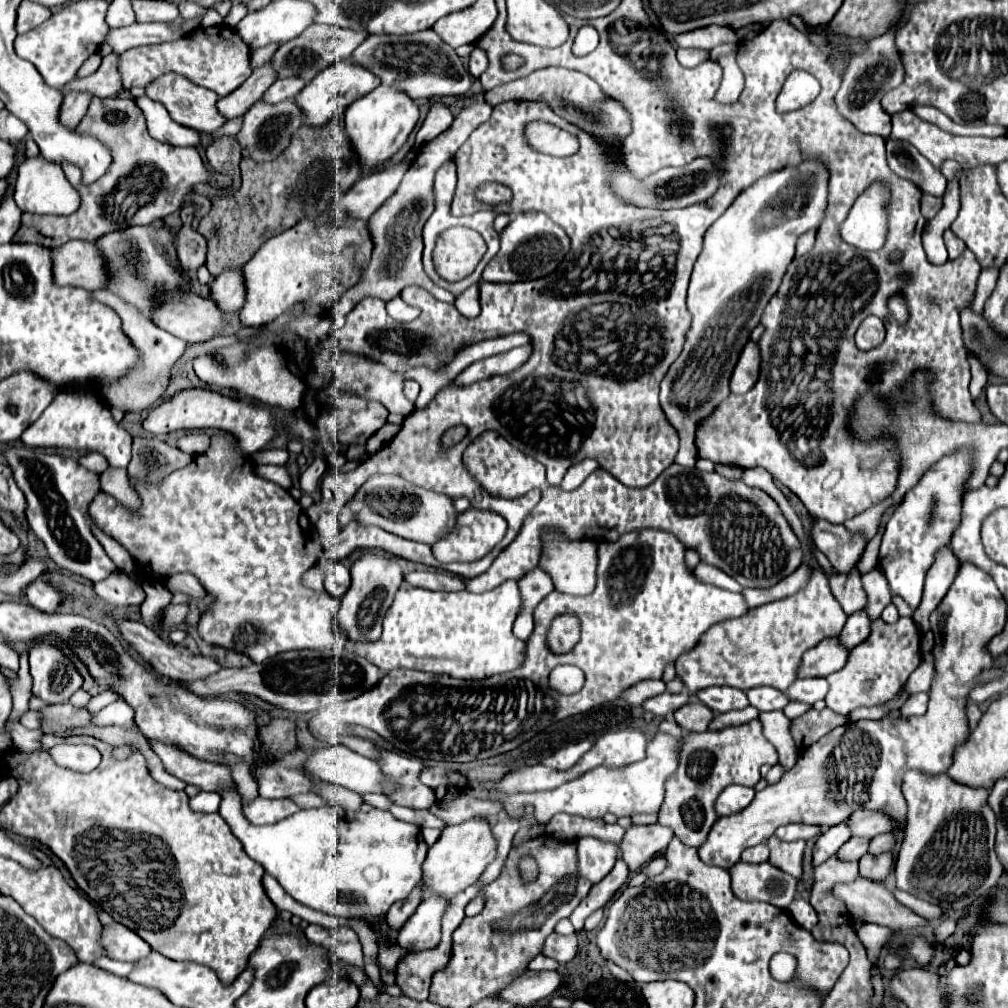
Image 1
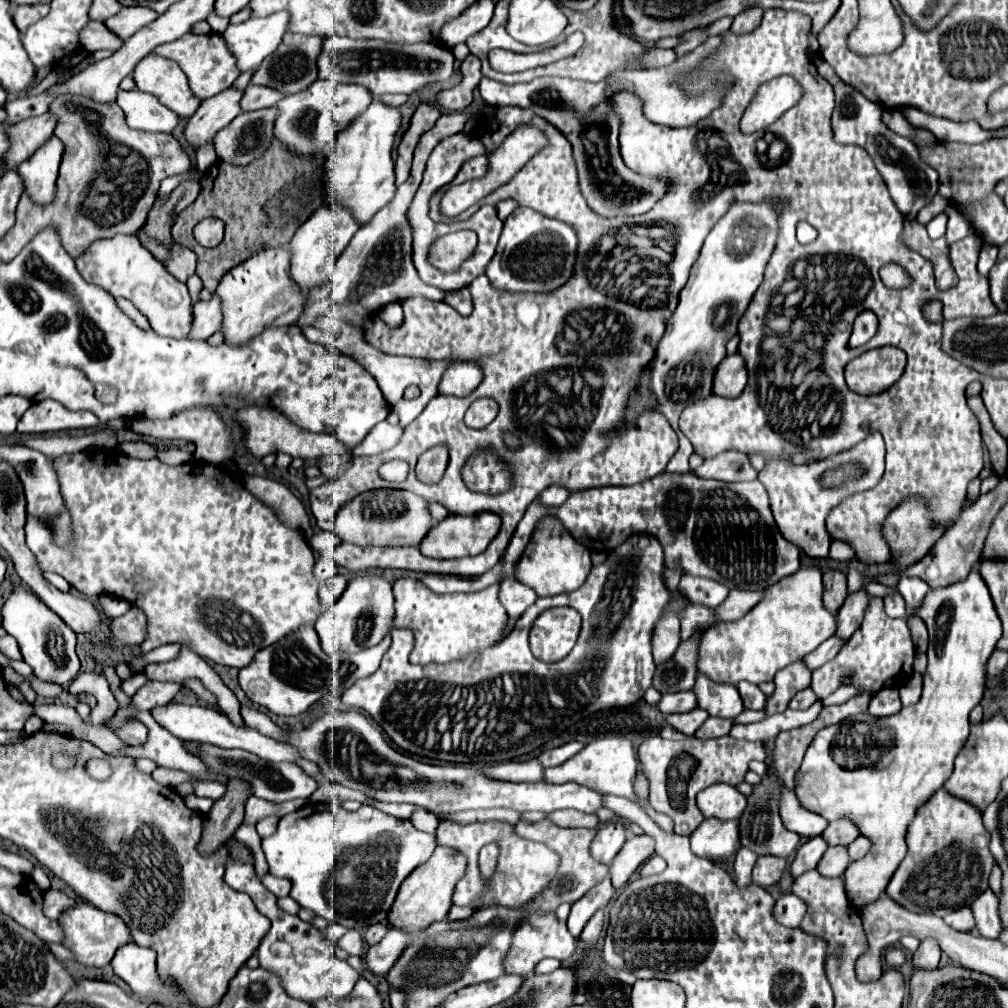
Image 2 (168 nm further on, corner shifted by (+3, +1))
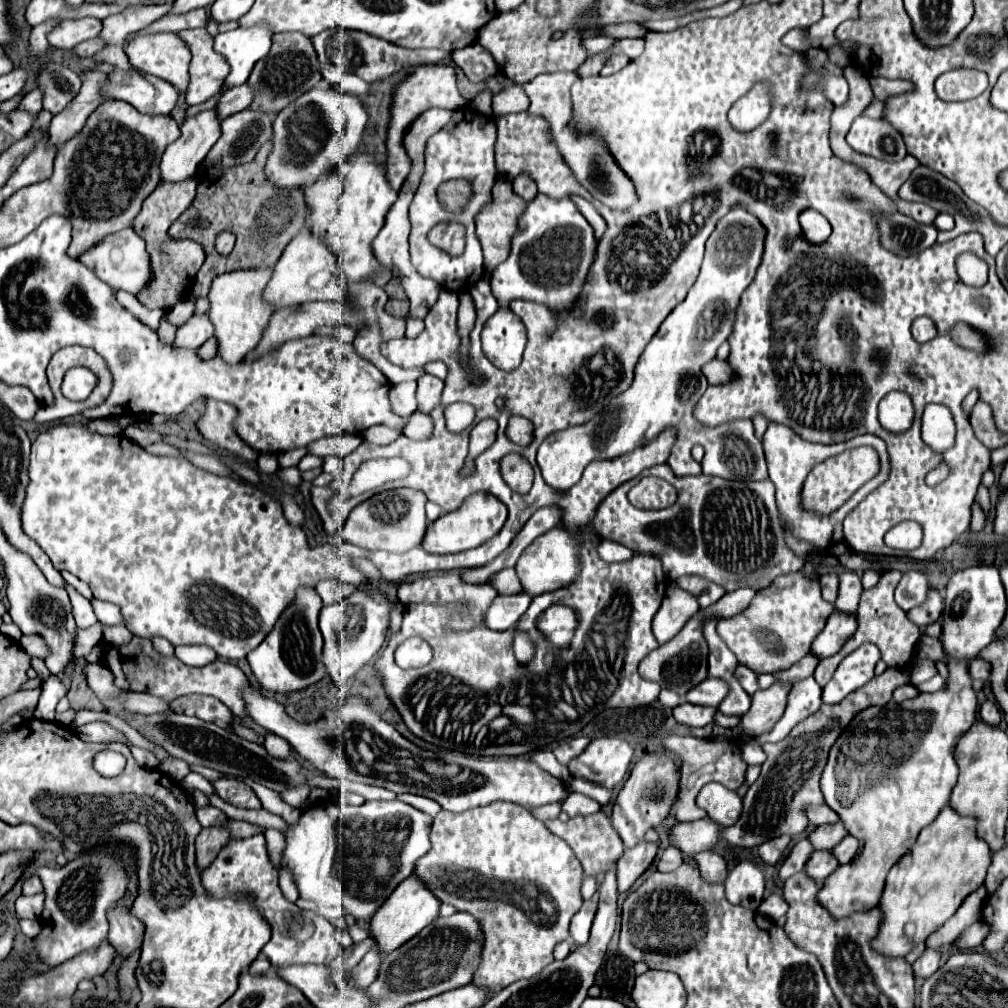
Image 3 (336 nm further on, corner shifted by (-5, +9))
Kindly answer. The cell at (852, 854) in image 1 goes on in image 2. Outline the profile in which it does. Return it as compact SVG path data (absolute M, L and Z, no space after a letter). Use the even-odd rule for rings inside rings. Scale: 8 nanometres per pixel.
M838 845L838 847L828 847L828 851L822 855L816 869L824 877L836 877L836 875L844 875L844 869L848 867L848 863L850 861L848 861L846 847Z

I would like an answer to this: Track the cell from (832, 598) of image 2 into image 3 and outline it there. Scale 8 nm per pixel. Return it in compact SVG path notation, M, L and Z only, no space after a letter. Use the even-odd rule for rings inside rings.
M834 571L822 575L822 577L820 577L820 585L822 585L822 595L824 595L824 599L828 599L830 603L834 603L836 597L838 597L838 575L836 575Z

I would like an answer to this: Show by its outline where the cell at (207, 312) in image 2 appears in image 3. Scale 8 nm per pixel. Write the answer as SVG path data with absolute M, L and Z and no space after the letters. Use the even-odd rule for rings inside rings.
M206 313L202 315L192 315L178 331L174 343L178 347L188 347L188 349L198 349L206 339L214 335L214 325L208 319Z

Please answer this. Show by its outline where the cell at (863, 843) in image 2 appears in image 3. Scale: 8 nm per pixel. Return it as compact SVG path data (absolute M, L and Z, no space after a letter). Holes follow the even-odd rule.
M848 835L848 837L844 837L832 851L834 851L834 855L838 857L840 863L850 863L850 861L856 857L858 849L860 849L860 841L854 839L852 835Z

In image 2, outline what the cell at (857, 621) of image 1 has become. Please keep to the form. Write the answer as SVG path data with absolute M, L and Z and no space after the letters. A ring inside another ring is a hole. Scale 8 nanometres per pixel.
M830 637L830 639L824 641L816 651L812 651L810 655L804 657L806 667L808 667L810 671L814 671L814 669L818 669L820 665L824 665L826 661L834 659L834 657L838 655L838 651L842 649L844 643L846 643L846 641L842 641L842 639L838 639L838 637Z

